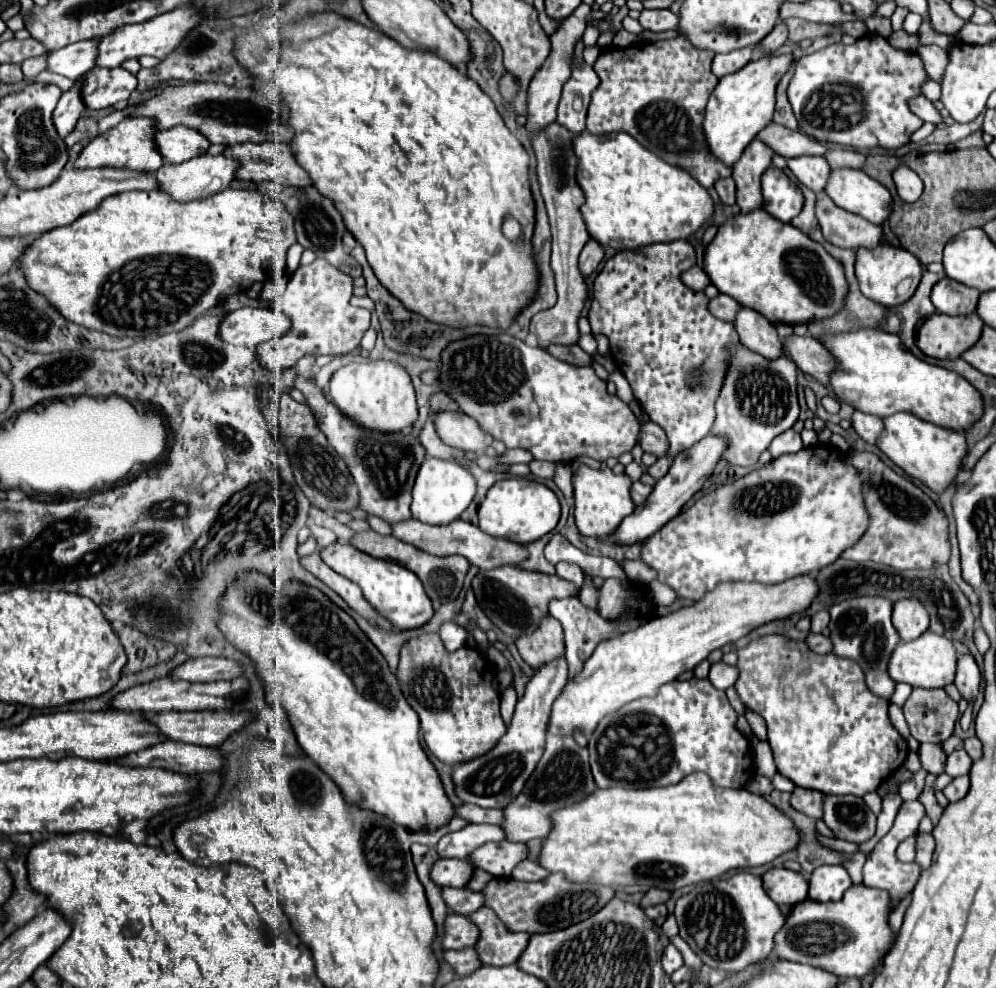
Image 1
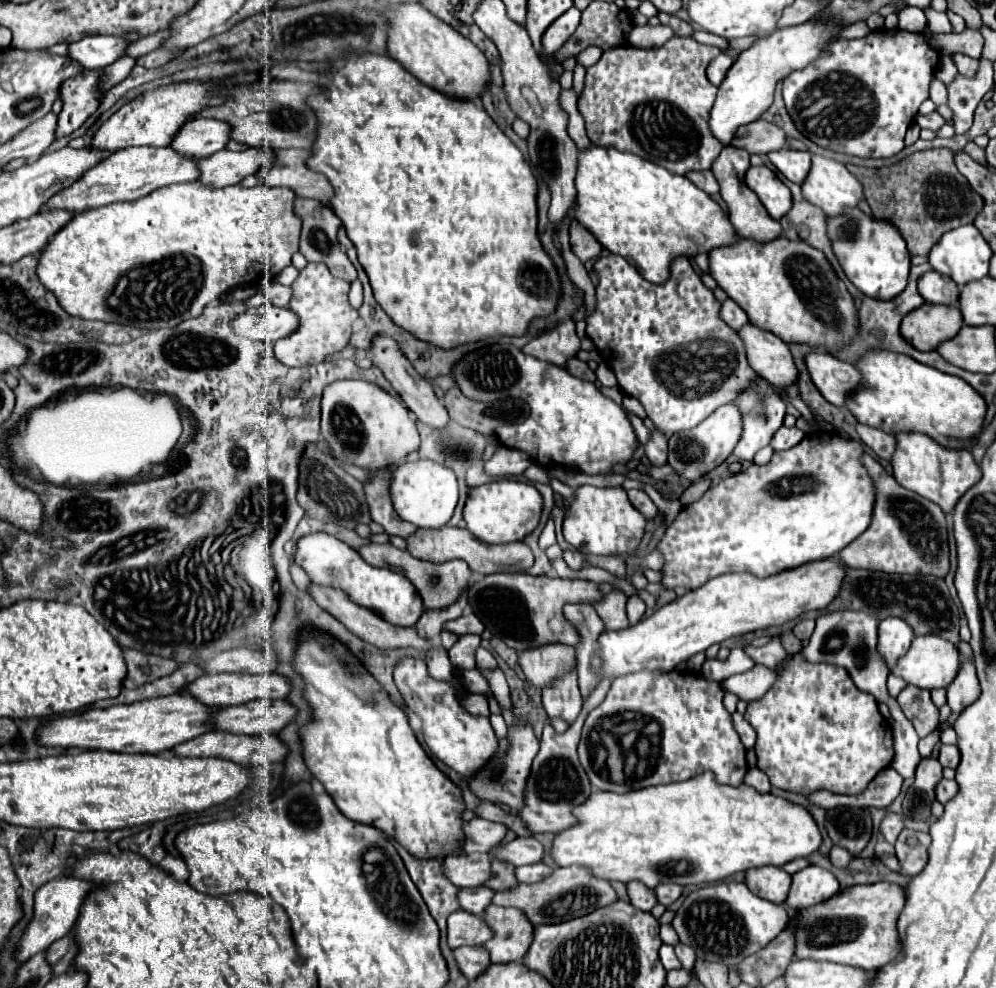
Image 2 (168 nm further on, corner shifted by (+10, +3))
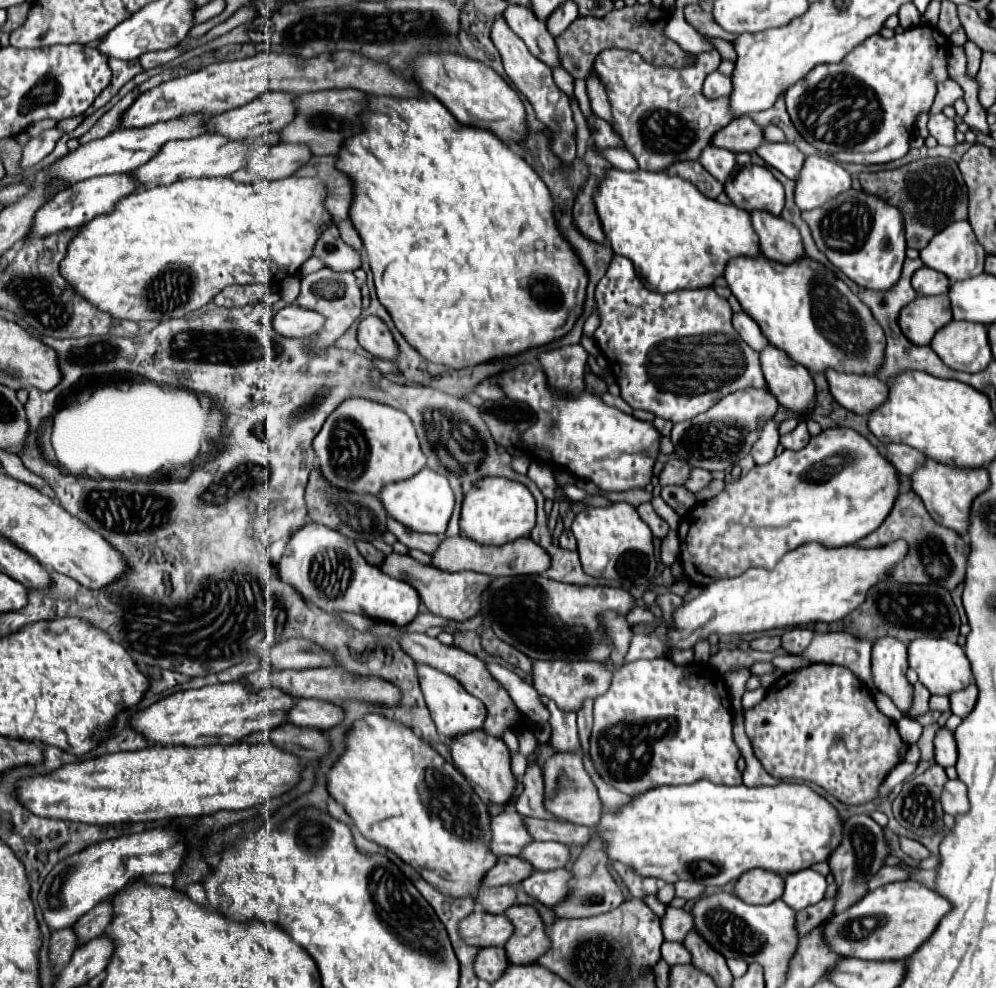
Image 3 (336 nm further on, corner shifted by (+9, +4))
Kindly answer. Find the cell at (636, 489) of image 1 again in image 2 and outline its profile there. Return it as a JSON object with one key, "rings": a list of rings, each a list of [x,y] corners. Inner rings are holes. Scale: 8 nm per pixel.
{"rings":[[[629,490],[627,494],[629,494],[631,504],[633,504],[647,520],[653,520],[653,518],[659,514],[657,506],[651,502],[651,498],[649,498],[643,490]]]}

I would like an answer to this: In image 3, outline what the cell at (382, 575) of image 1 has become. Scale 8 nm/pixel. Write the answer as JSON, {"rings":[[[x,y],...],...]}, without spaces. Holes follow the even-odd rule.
{"rings":[[[308,523],[292,535],[278,569],[282,581],[292,585],[308,603],[328,613],[350,611],[404,627],[418,615],[420,609],[420,595],[414,587],[382,573],[380,567],[370,565],[358,553],[352,539],[346,539],[338,531],[318,523]]]}

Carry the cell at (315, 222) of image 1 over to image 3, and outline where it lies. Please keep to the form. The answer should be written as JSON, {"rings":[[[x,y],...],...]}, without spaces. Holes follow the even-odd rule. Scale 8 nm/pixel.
{"rings":[[[332,221],[332,225],[322,231],[312,255],[332,271],[356,271],[360,267],[360,253],[340,239],[336,221]]]}

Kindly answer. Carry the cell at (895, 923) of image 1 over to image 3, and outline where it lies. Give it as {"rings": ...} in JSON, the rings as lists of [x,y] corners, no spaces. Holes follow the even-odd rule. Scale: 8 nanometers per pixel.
{"rings":[[[900,837],[900,849],[902,849],[906,855],[910,855],[912,859],[918,859],[918,861],[930,857],[930,851],[928,851],[920,841],[916,841],[916,839]]]}

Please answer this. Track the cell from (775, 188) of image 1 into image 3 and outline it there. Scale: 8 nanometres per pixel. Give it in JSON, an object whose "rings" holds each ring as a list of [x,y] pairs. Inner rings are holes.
{"rings":[[[752,163],[740,167],[724,183],[724,191],[736,207],[746,211],[760,209],[780,215],[784,209],[784,187],[766,167]]]}

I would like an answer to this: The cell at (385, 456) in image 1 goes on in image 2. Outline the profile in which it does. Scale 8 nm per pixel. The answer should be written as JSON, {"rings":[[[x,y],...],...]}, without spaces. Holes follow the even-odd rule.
{"rings":[[[377,470],[377,472],[371,472],[371,476],[373,476],[373,482],[365,484],[365,494],[367,494],[373,522],[381,524],[389,536],[409,538],[411,534],[415,534],[417,526],[403,522],[393,510],[389,490],[387,490],[389,480],[391,480],[391,472],[389,470]]]}

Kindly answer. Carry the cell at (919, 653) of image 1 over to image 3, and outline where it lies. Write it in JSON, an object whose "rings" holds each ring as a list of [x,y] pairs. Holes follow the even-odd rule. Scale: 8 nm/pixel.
{"rings":[[[920,637],[908,645],[908,663],[918,673],[918,681],[938,695],[950,695],[952,691],[964,689],[972,681],[970,661],[964,655],[964,649],[958,643],[938,639],[938,637]]]}

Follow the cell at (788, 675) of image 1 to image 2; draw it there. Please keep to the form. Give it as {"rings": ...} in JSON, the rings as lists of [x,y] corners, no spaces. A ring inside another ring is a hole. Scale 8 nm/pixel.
{"rings":[[[789,656],[785,662],[783,662],[783,670],[781,670],[781,676],[777,680],[777,684],[757,702],[749,702],[747,706],[747,712],[745,712],[745,720],[757,730],[757,736],[759,736],[759,742],[755,744],[755,752],[757,752],[757,766],[769,776],[771,784],[775,788],[781,788],[781,790],[791,790],[791,792],[801,792],[801,794],[813,794],[817,790],[829,790],[829,792],[835,792],[835,794],[861,794],[867,784],[877,776],[877,772],[881,772],[883,768],[887,768],[893,760],[893,736],[891,736],[891,728],[889,724],[885,722],[885,718],[881,716],[879,708],[877,708],[877,700],[867,694],[867,692],[861,692],[853,680],[849,678],[849,674],[839,668],[839,666],[833,666],[833,664],[811,664],[807,660],[803,660],[801,656]]]}

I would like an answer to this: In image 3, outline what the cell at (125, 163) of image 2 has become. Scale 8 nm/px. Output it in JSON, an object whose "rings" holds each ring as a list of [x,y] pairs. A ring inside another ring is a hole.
{"rings":[[[200,135],[194,139],[178,139],[178,141],[164,143],[158,155],[146,161],[144,167],[136,167],[134,171],[128,171],[128,175],[134,177],[142,189],[172,185],[188,177],[228,177],[230,173],[244,167],[244,159],[248,151],[250,151],[250,145],[246,141],[228,141],[226,137],[220,137],[220,135]]]}

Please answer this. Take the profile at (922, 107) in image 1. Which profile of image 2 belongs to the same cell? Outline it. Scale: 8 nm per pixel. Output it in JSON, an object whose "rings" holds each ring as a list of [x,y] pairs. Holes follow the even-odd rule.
{"rings":[[[933,112],[933,114],[929,114],[929,116],[917,116],[915,120],[917,120],[917,124],[919,124],[921,128],[929,128],[929,130],[933,130],[933,132],[937,132],[937,130],[945,124],[945,118],[943,118],[939,112]]]}

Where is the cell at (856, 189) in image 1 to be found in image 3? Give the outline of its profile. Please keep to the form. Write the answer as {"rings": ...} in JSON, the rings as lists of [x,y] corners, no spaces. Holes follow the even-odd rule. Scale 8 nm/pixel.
{"rings":[[[812,155],[806,157],[806,163],[796,179],[796,205],[802,211],[812,211],[850,187],[852,177],[838,161]]]}

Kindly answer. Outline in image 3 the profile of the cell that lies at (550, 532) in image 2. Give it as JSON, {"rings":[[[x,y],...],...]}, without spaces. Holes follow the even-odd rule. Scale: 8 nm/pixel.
{"rings":[[[534,461],[528,469],[528,476],[541,490],[546,499],[551,501],[555,500],[555,490],[558,485],[555,481],[552,470],[549,467],[541,464],[540,462]]]}

